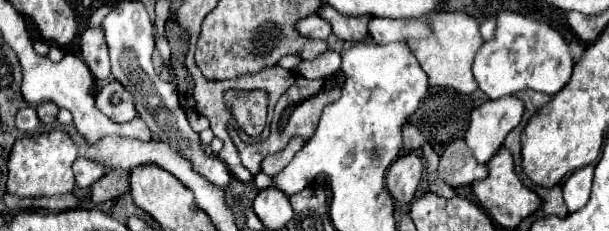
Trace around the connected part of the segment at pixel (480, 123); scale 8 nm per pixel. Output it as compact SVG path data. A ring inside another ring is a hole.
M504 97L486 101L470 113L464 141L478 163L486 163L504 143L504 137L520 123L522 107L520 101Z

